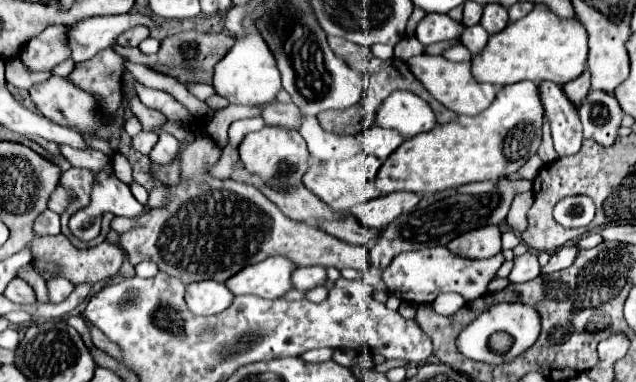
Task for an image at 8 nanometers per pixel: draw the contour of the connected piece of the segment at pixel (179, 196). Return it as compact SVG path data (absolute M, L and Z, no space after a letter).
M203 131L185 153L187 155L181 157L181 181L191 179L189 185L175 189L163 209L147 211L139 219L141 225L137 229L121 235L119 245L125 249L131 265L149 259L161 271L181 279L185 285L203 279L225 283L243 267L259 263L271 255L287 255L297 267L323 265L337 269L353 267L359 271L371 267L367 247L349 245L323 233L319 227L293 221L251 185L233 179L211 179L205 175L205 171L221 157L221 149Z

